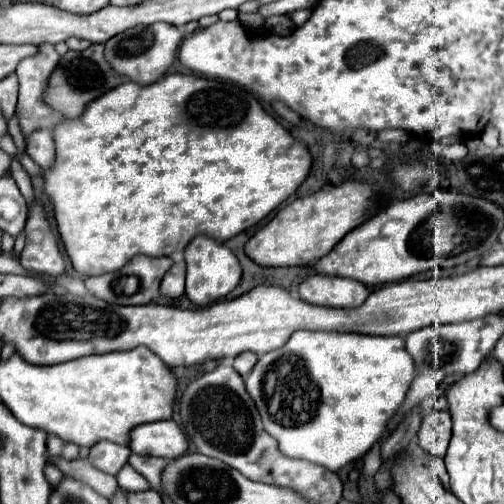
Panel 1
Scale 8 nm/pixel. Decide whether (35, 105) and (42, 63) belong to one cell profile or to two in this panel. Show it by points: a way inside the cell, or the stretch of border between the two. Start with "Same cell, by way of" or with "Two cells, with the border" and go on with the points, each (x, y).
Same cell, by way of (39, 84)

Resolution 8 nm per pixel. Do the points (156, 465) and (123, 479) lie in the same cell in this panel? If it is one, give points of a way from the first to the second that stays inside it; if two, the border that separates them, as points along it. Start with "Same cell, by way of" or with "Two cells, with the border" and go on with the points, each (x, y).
Two cells, with the border (128, 462), (139, 474), (142, 474), (149, 481), (150, 489)

